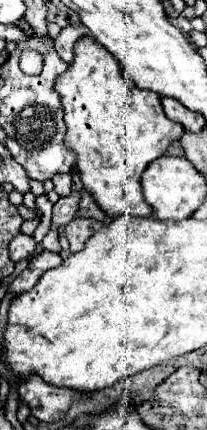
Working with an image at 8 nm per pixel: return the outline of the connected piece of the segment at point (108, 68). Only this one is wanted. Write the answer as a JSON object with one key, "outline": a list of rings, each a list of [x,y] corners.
{"outline":[[[83,38],[75,44],[75,60],[65,74],[59,76],[55,90],[61,94],[65,110],[65,144],[75,152],[77,172],[97,206],[109,216],[123,214],[151,216],[151,206],[141,192],[141,174],[159,156],[163,156],[173,140],[185,132],[181,124],[167,120],[159,96],[135,88],[115,60],[99,42]]]}

